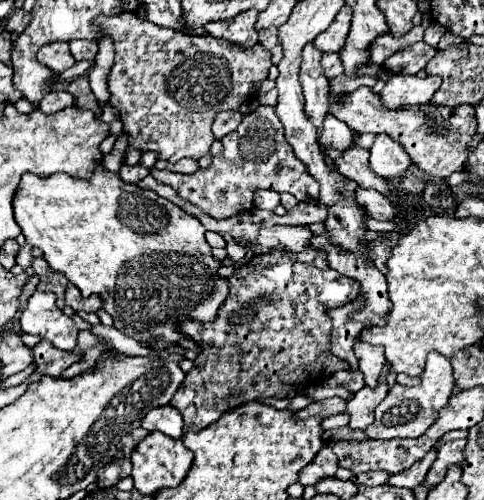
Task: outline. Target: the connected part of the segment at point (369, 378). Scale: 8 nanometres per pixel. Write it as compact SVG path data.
M356 340L354 344L354 354L358 356L358 368L360 372L364 374L364 382L366 386L374 388L378 384L378 376L384 368L384 348L378 348L378 346L370 346L362 340Z

